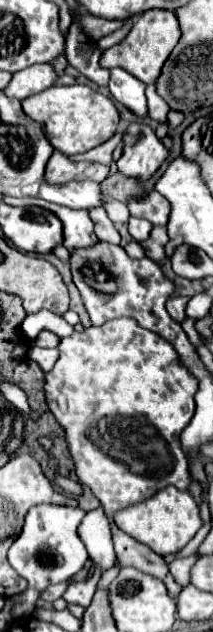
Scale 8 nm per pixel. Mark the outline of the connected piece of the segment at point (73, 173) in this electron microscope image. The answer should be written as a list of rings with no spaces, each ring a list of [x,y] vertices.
[[[55,150],[47,164],[47,182],[63,184],[71,180],[91,180],[101,183],[109,174],[109,166],[91,162],[73,162],[69,156]]]

